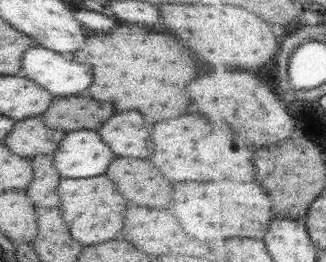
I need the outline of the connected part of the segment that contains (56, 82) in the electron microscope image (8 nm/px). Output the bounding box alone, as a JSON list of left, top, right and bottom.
[20,48,91,96]

